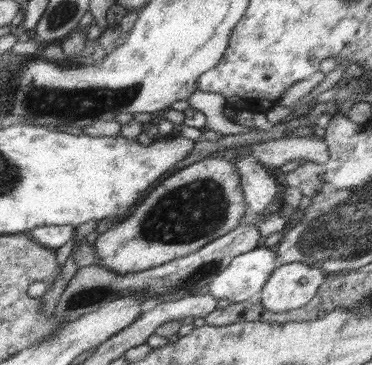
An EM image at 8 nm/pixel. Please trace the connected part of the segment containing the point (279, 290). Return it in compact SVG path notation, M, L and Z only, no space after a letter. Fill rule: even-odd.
M287 263L276 268L258 293L258 302L268 311L282 313L306 305L320 289L324 274L306 263Z

